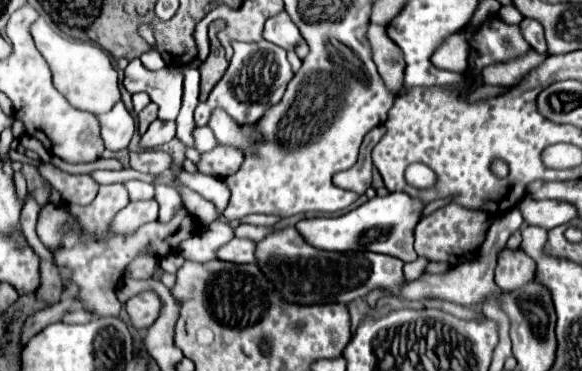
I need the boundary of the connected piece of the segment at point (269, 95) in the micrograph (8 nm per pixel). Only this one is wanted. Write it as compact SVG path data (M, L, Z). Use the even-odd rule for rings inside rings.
M267 40L231 42L231 46L233 58L229 60L223 78L215 84L209 98L205 102L199 102L199 106L195 108L195 124L205 126L215 108L223 108L239 124L253 124L271 104L277 104L281 100L289 80L293 78L293 70L285 58L283 48Z

